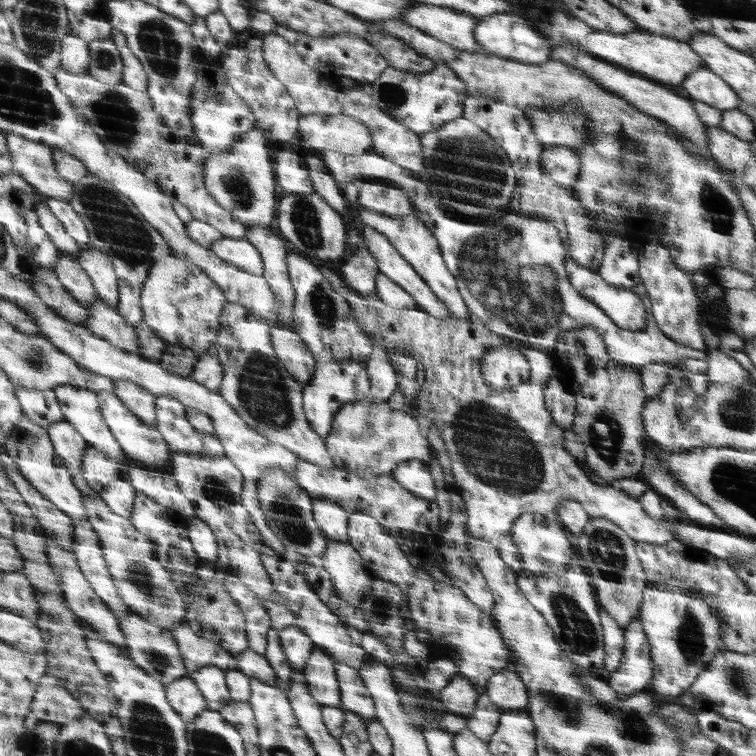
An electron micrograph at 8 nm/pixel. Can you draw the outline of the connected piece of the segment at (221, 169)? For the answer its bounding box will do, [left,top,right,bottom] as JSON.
[203,130,276,227]

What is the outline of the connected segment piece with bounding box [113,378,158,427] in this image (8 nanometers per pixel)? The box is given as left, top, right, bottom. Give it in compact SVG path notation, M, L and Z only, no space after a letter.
M125 378L113 379L115 382L114 393L123 400L123 403L140 417L146 424L152 427L158 422L156 418L156 396L154 393L148 392L143 385L136 384Z

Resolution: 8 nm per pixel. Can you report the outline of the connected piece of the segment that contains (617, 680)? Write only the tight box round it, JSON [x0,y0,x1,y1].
[605,616,652,694]

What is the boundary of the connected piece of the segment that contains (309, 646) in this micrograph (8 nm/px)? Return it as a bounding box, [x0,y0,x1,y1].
[279,626,316,672]

